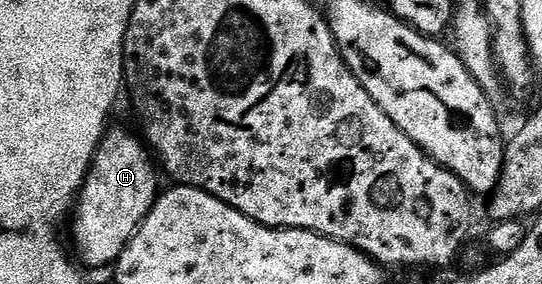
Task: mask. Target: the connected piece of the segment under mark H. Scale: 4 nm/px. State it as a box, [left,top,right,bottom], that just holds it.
[71,127,158,268]

